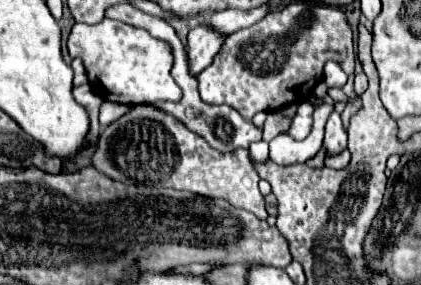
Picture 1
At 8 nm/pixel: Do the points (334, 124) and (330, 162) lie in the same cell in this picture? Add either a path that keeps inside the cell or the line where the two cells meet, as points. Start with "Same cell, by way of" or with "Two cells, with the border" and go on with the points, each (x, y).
Two cells, with the border (328, 154), (335, 155), (339, 154), (339, 152), (342, 152), (343, 150), (348, 149)

